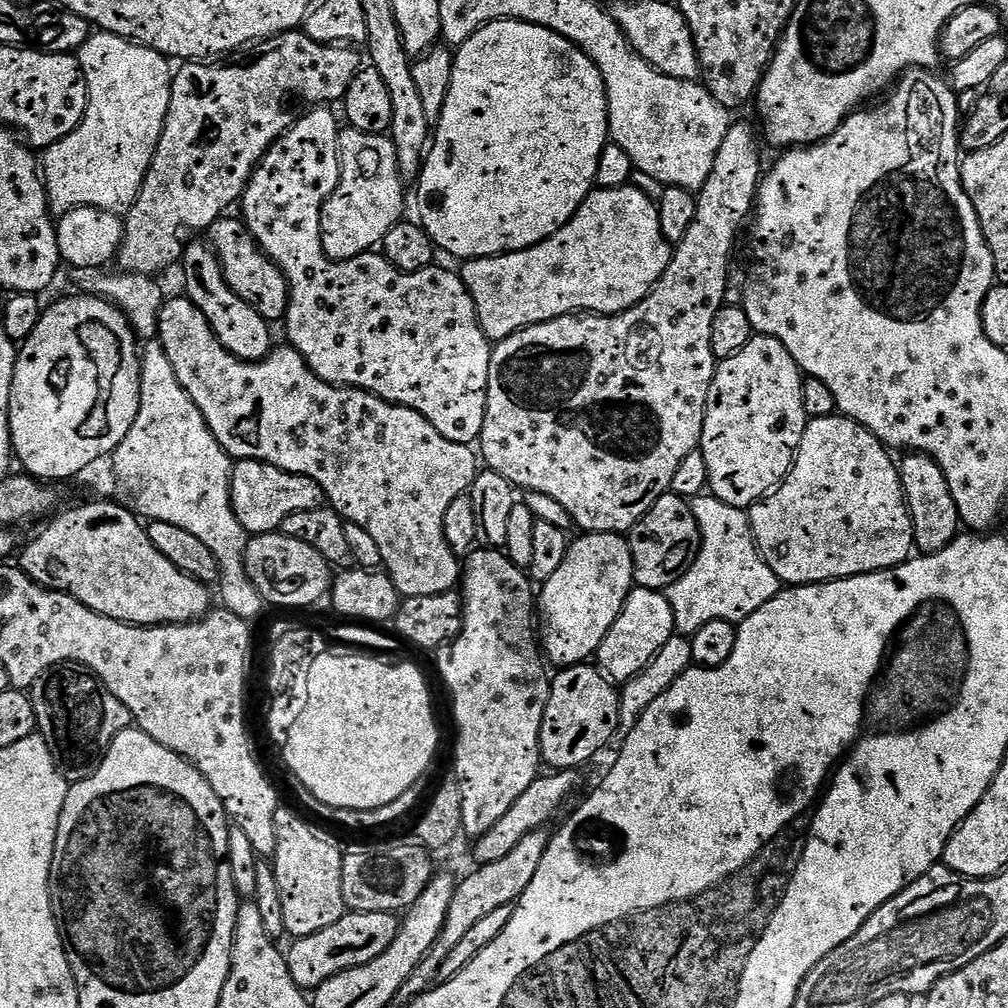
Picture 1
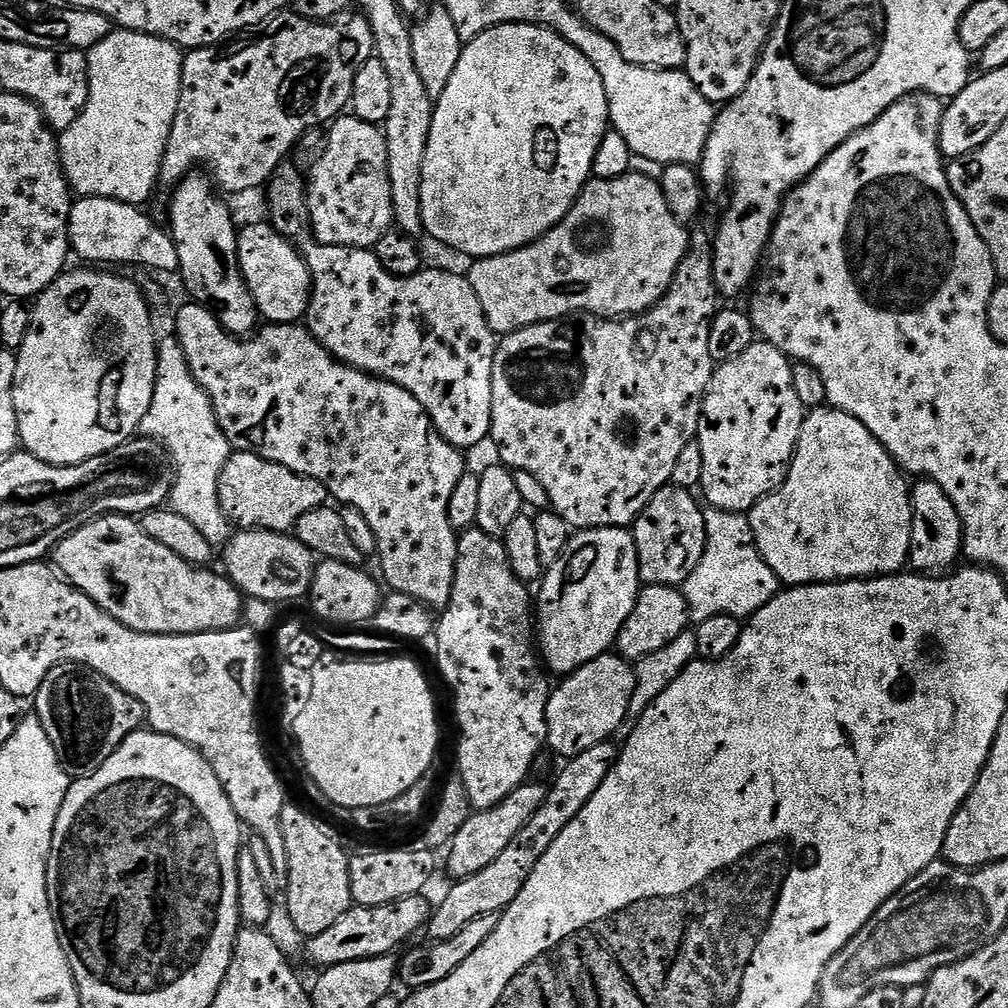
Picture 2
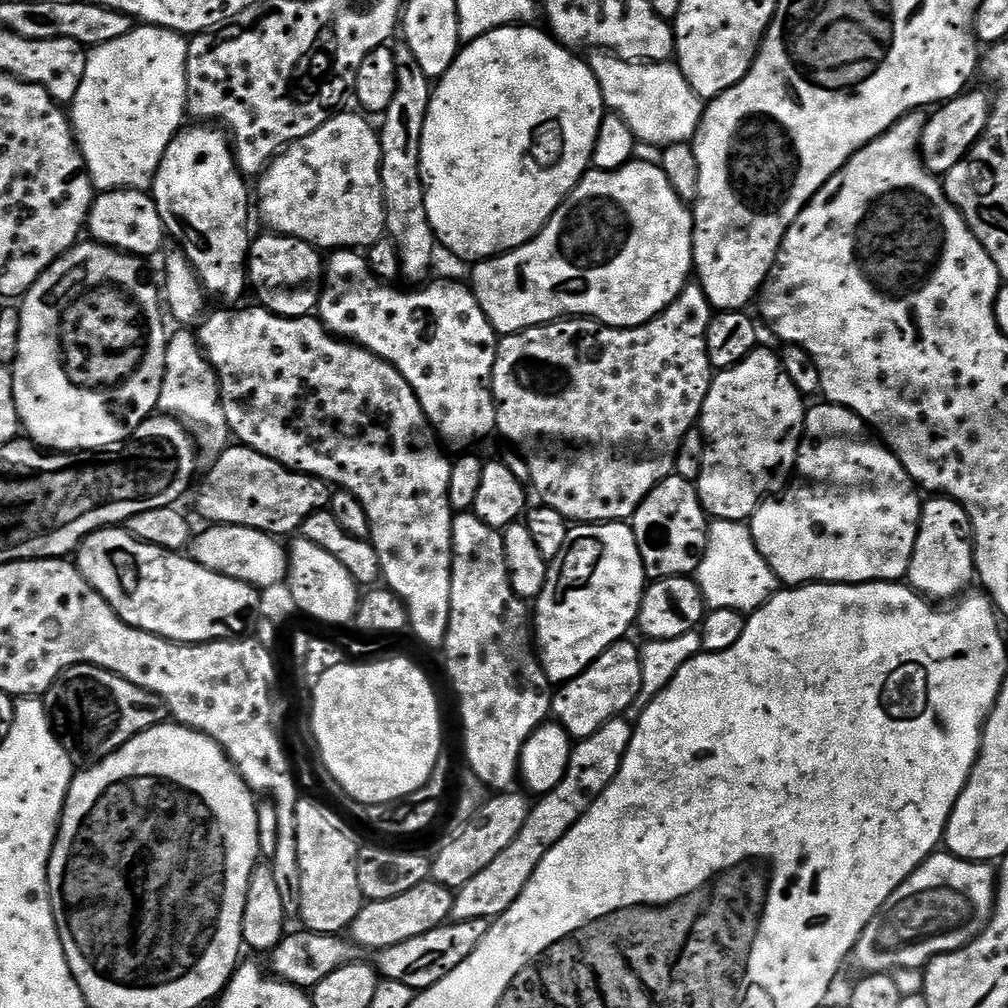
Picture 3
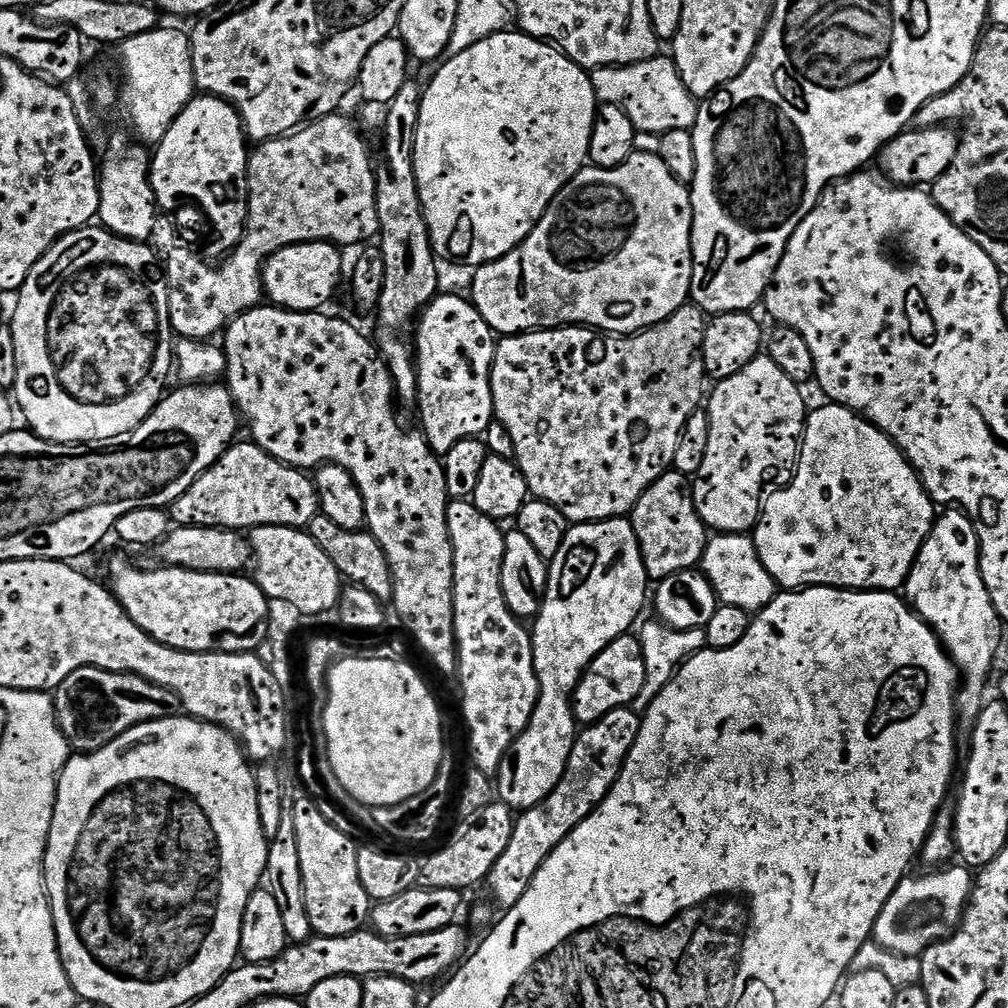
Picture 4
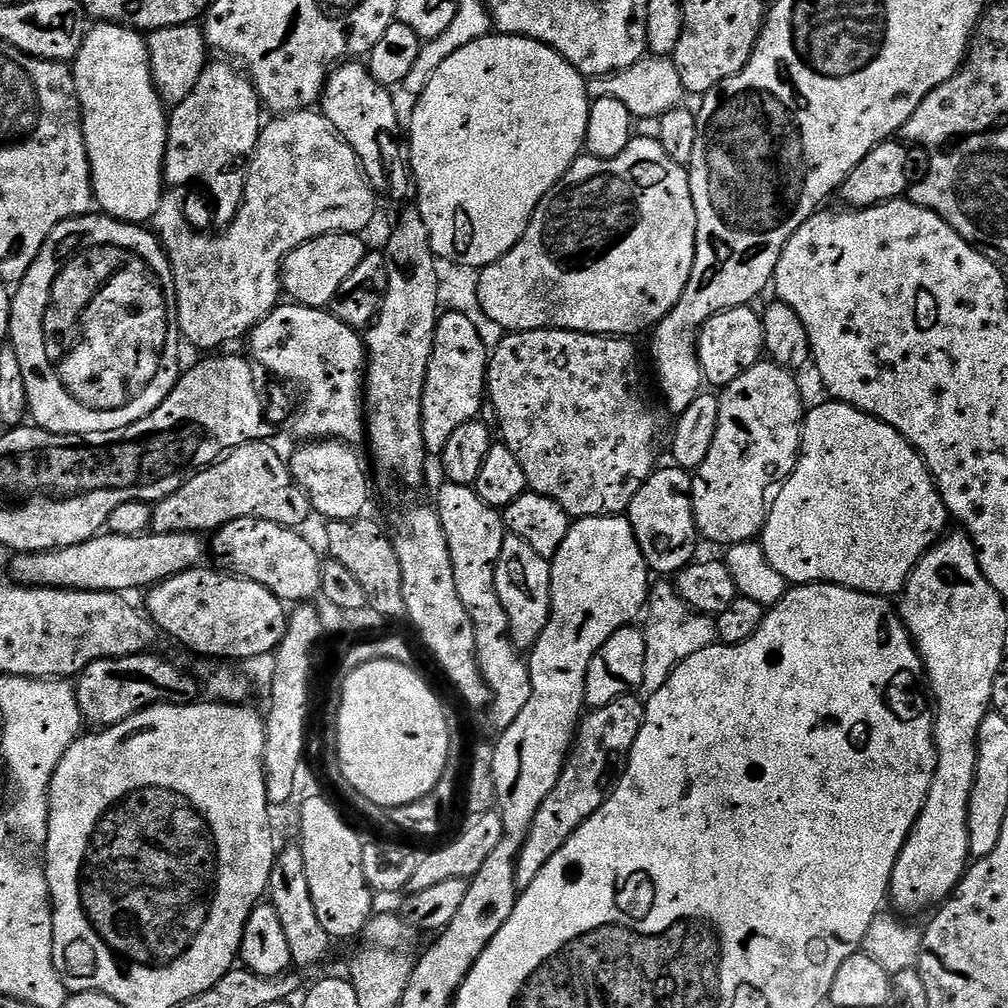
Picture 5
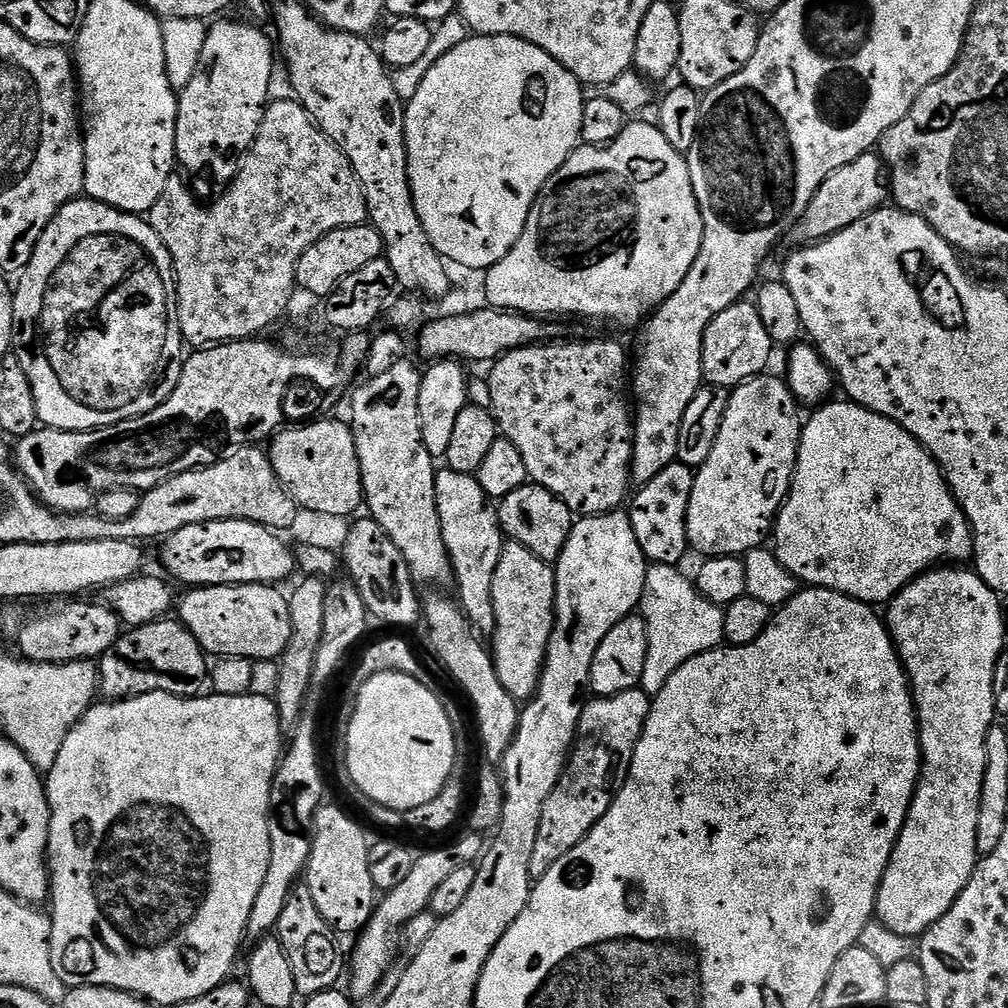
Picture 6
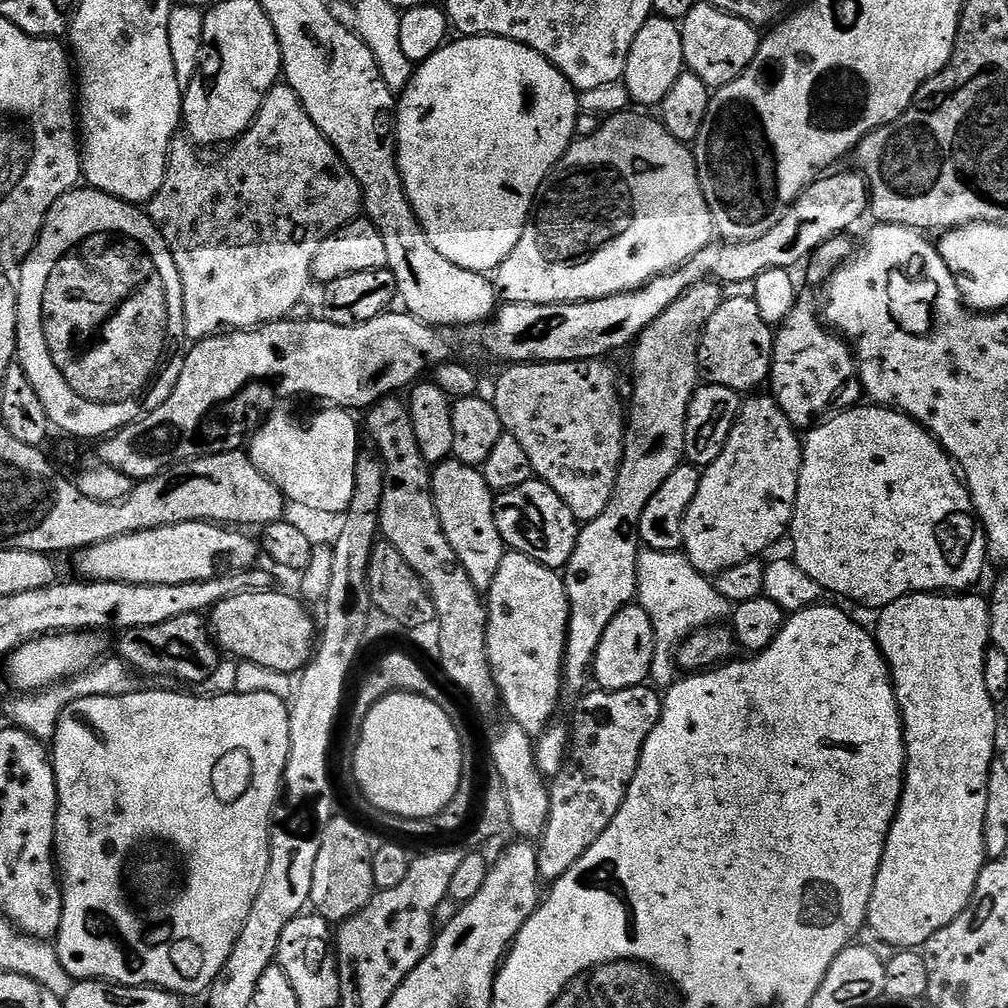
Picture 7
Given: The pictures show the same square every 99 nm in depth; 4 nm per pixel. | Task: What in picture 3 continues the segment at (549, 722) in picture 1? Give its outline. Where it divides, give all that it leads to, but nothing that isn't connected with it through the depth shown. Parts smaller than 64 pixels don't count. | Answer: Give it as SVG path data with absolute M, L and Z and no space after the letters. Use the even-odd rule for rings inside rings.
M625 638L609 646L578 678L559 685L552 698L551 719L568 731L573 741L590 738L606 722L623 717L642 690L642 662L639 647Z

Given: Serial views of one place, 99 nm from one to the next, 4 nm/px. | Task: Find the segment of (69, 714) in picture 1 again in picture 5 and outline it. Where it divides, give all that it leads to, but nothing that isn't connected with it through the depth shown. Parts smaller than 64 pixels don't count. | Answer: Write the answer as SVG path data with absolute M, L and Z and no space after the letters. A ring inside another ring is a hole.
M155 651L139 652L133 656L99 660L86 666L75 681L76 697L81 721L93 724L93 729L112 728L130 718L135 712L151 708L154 704L197 703L202 688L188 672L183 672L172 660L155 656Z

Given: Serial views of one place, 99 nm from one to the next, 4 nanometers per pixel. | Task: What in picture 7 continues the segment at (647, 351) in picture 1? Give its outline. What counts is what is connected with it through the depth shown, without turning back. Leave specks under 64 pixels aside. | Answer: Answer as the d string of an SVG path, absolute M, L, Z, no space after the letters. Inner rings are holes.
M607 359L603 360L579 360L578 362L550 362L549 364L514 364L503 369L504 373L496 380L496 393L490 396L492 405L498 410L498 418L502 422L507 435L518 438L518 443L526 449L526 455L530 458L535 479L546 482L566 506L570 506L570 514L581 525L590 523L606 506L610 506L610 498L614 494L614 486L618 482L618 470L622 462L624 453L624 429L626 427L626 404L620 401L620 396L616 393L616 372L608 365Z

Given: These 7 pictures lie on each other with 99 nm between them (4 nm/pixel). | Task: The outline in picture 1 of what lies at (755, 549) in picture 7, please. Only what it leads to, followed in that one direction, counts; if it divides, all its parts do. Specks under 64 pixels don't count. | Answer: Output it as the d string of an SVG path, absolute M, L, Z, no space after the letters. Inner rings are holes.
M753 335L752 340L738 350L738 354L717 363L706 402L699 447L706 458L711 495L730 506L747 510L779 488L796 461L796 451L810 419L802 406L804 382L799 366L794 358L790 358L790 350L769 336Z

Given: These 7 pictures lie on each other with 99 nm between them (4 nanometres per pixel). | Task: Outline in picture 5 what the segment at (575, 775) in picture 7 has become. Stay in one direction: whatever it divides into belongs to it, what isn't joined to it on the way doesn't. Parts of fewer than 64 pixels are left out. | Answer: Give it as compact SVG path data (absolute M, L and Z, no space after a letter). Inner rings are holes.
M632 694L601 708L591 709L581 719L574 747L564 761L562 774L554 790L550 790L546 802L538 806L538 814L534 814L530 834L516 860L517 889L528 888L530 882L538 878L542 866L546 866L546 862L550 862L550 858L554 858L554 854L562 850L567 840L608 801L608 793L612 791L623 773L624 765L628 763L628 756L643 721L644 704Z

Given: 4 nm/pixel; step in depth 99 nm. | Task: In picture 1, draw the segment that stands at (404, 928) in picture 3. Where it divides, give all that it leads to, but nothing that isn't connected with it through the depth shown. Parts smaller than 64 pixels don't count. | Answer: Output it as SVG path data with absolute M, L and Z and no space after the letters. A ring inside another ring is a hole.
M349 911L342 918L338 918L338 922L334 922L334 926L326 926L326 930L318 930L318 934L293 939L292 945L286 948L290 978L294 978L294 982L299 988L315 990L322 982L326 982L346 970L357 968L366 962L374 962L374 958L378 958L378 954L386 951L390 942L394 942L394 938L398 938L400 922L401 917L394 912Z

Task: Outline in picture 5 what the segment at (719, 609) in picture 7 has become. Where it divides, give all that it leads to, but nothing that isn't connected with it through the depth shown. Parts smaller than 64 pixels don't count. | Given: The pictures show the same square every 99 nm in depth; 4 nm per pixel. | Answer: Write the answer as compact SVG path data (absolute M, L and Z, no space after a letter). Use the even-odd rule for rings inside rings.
M671 583L660 584L651 589L646 605L648 625L642 631L646 638L646 674L642 678L642 686L638 689L641 697L647 698L658 694L662 686L666 686L666 678L690 654L698 654L698 650L706 650L711 644L717 643L716 622L703 612L696 612L685 600L676 593Z

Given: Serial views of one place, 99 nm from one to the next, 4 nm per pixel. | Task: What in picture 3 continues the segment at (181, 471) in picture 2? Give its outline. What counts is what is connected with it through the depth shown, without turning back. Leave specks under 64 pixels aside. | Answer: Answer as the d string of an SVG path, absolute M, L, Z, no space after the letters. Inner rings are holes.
M180 326L168 338L166 346L166 370L162 378L162 394L158 405L165 416L180 421L196 442L201 461L211 462L230 447L230 433L226 422L226 410L222 410L220 383L216 371L204 357L195 331Z

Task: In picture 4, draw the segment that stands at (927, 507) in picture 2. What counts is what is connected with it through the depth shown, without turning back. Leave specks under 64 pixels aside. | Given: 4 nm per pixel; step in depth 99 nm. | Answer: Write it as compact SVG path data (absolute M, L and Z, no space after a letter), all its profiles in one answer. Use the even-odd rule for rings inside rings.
M944 510L937 515L932 532L926 538L908 579L904 581L902 592L916 615L925 620L939 636L944 651L962 673L958 716L963 723L965 720L965 725L975 724L986 700L984 687L988 684L988 675L992 672L992 663L996 660L1005 625L992 604L986 582L982 582L980 539L965 512Z

